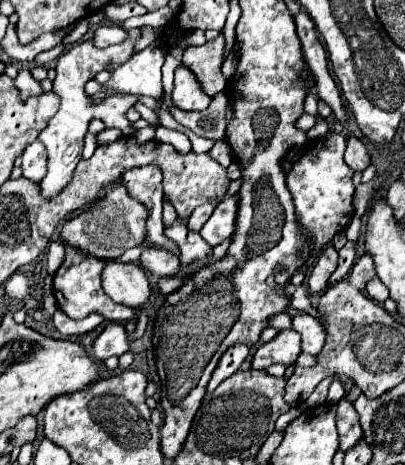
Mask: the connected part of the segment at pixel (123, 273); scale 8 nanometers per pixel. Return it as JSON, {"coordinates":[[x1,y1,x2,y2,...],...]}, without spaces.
{"coordinates":[[108,260,108,266,104,266,102,282,104,282,104,292,114,302,136,310,140,310,148,302,148,296,152,294,148,278,138,264]]}

